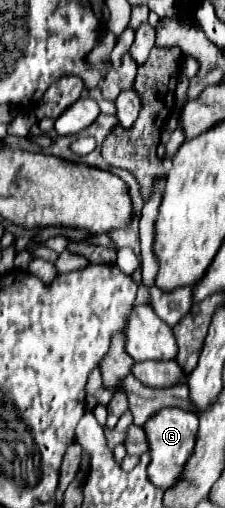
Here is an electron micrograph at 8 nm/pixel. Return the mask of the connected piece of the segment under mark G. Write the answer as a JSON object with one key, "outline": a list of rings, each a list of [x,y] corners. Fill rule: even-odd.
{"outline":[[[164,407],[158,413],[154,413],[144,425],[142,425],[148,441],[148,453],[150,453],[150,463],[148,463],[148,479],[160,487],[166,489],[170,487],[176,479],[180,479],[182,467],[188,461],[188,455],[192,453],[194,441],[196,441],[196,431],[198,431],[198,415],[192,411],[184,411],[178,407]]]}

